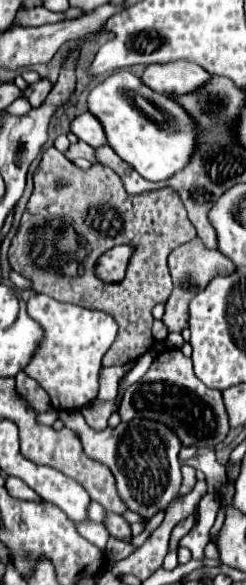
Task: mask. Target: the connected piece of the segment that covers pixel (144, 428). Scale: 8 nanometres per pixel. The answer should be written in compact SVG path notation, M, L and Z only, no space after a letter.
M60 411L60 421L64 421L64 425L80 437L84 453L90 459L106 465L112 471L120 499L130 511L142 517L142 523L148 523L156 513L164 511L176 499L182 481L178 463L180 441L174 437L174 433L170 433L170 429L154 421L136 419L132 423L120 423L116 429L108 427L104 431L94 431L84 421L80 411Z

